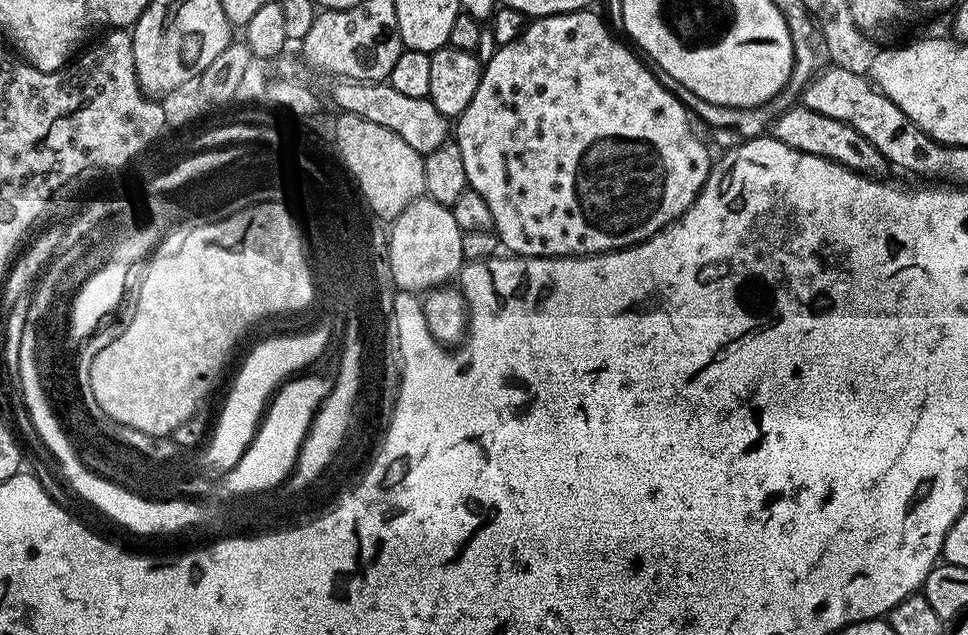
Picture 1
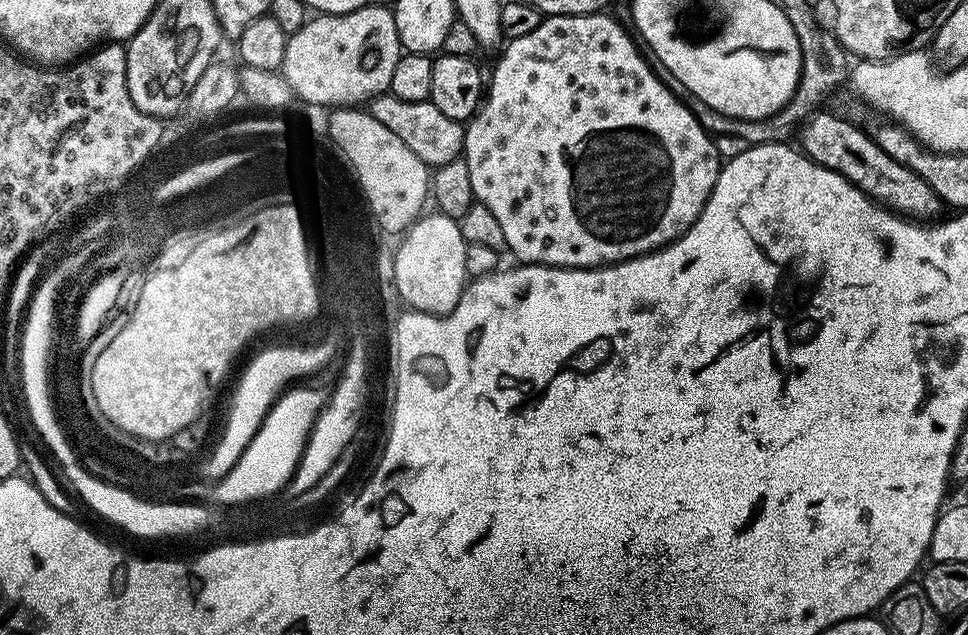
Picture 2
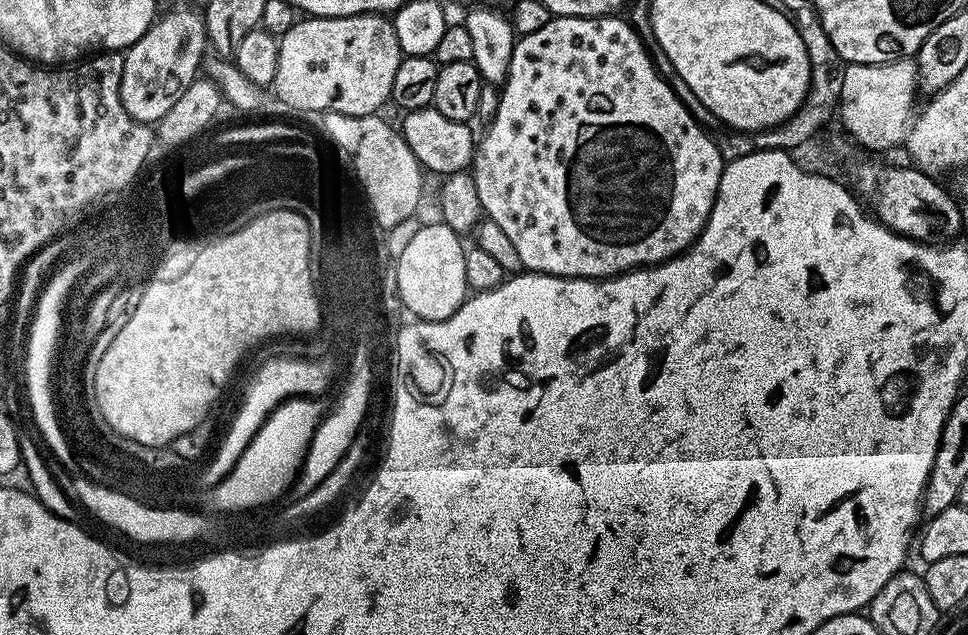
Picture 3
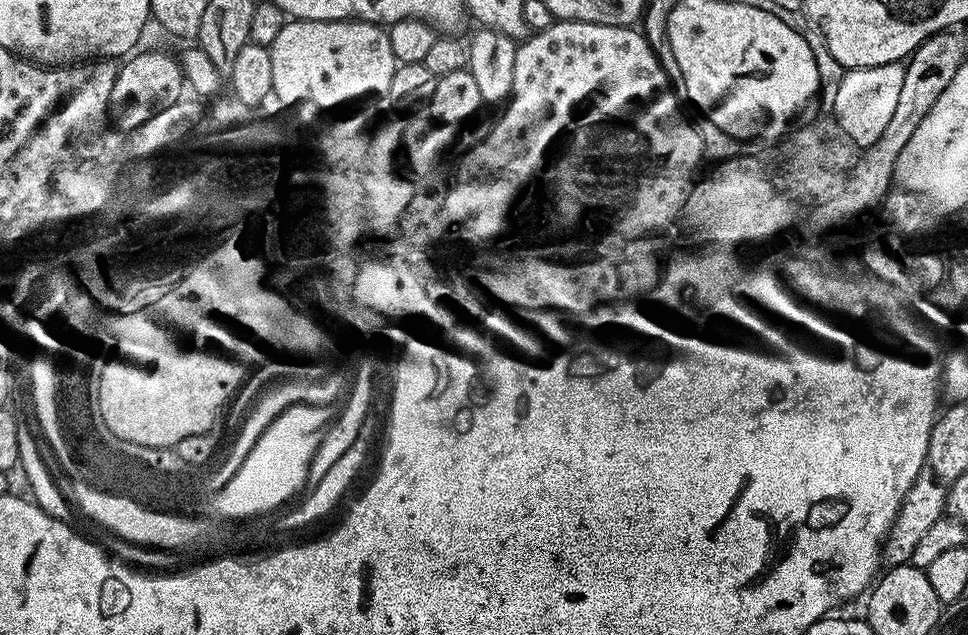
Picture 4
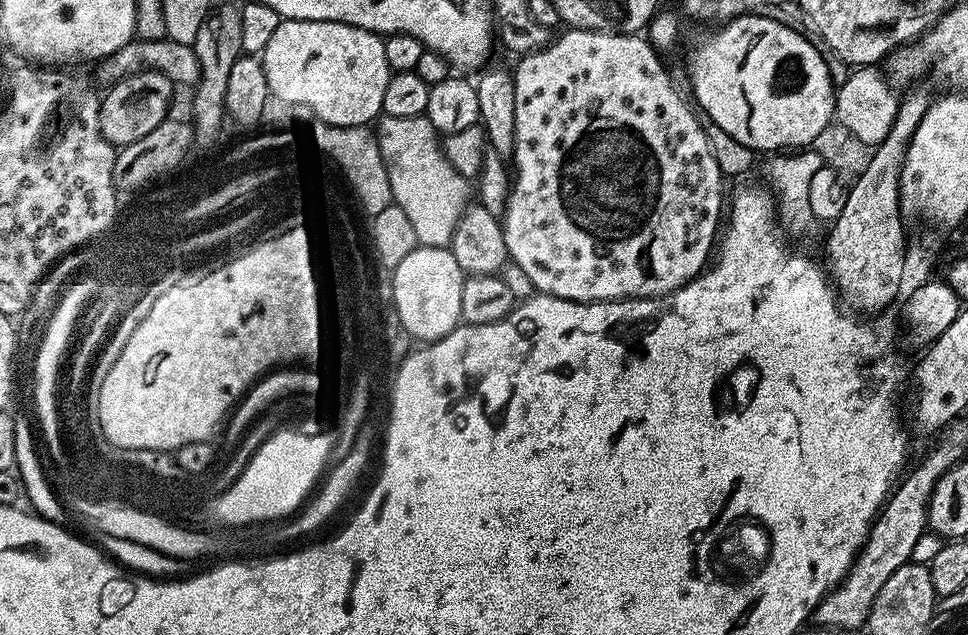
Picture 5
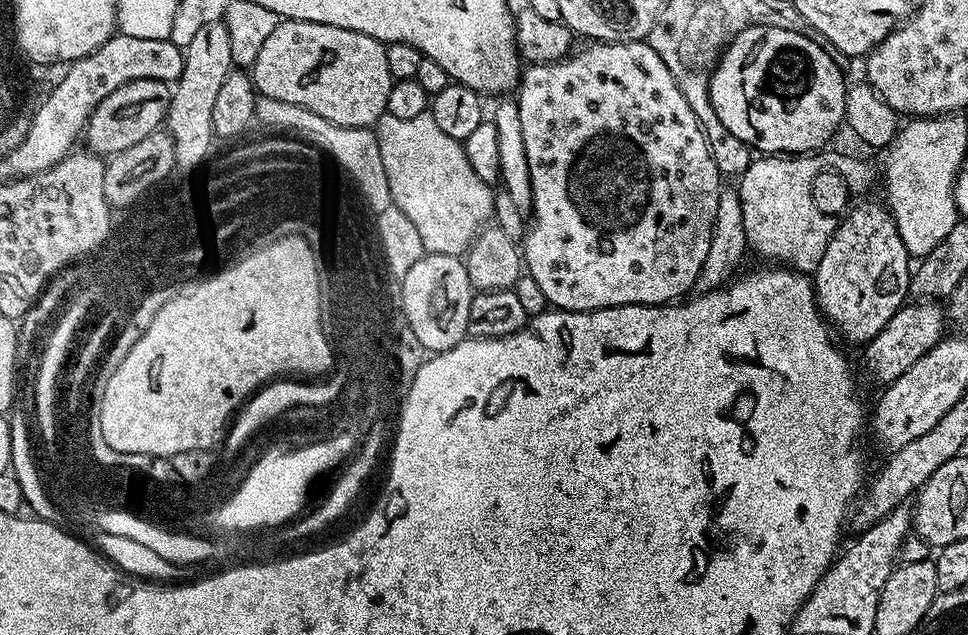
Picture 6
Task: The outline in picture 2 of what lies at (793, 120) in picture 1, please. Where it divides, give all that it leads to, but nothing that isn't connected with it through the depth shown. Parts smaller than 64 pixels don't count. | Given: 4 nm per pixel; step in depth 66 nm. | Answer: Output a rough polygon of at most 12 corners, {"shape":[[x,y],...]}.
{"shape":[[816,110],[799,151],[917,222],[942,201],[856,124]]}

